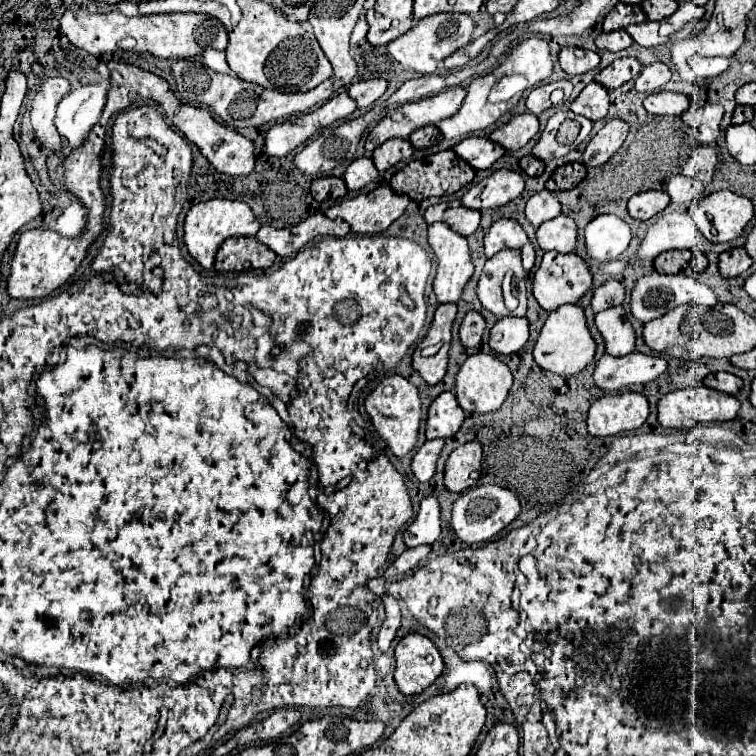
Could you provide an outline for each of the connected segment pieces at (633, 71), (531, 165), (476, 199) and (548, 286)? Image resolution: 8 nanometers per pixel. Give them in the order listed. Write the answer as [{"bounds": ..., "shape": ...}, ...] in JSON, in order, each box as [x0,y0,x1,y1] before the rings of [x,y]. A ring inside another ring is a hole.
[{"bounds":[595,58,643,90],"shape":[[[619,58],[613,64],[609,64],[607,68],[603,68],[595,76],[595,82],[605,86],[607,90],[613,90],[613,88],[619,88],[621,84],[629,82],[631,78],[635,78],[641,72],[641,68],[643,66],[635,58]]]},{"bounds":[519,156,545,176],"shape":[[[525,156],[525,158],[521,158],[521,160],[519,160],[519,166],[521,166],[521,170],[523,170],[527,176],[539,176],[539,174],[543,174],[543,170],[545,170],[545,164],[543,164],[539,158],[535,158],[535,156]]]},{"bounds":[461,168,525,210],"shape":[[[501,168],[495,170],[491,176],[483,178],[481,182],[473,184],[465,196],[461,198],[463,206],[485,210],[485,208],[499,208],[511,200],[515,200],[525,186],[525,178],[519,172]]]},{"bounds":[533,252,593,312],"shape":[[[545,252],[541,266],[533,276],[533,294],[535,294],[537,302],[545,310],[551,312],[563,304],[577,304],[583,298],[583,294],[591,288],[591,284],[593,284],[593,276],[589,272],[589,264],[579,254],[575,254],[575,252],[569,252],[569,254]]]}]

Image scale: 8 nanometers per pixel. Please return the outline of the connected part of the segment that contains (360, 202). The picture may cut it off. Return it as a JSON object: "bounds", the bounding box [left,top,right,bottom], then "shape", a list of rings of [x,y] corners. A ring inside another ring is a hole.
{"bounds":[325,186,409,234],"shape":[[[377,186],[369,194],[363,192],[325,210],[329,218],[343,218],[355,234],[385,232],[407,208],[409,196],[395,194],[389,186]]]}

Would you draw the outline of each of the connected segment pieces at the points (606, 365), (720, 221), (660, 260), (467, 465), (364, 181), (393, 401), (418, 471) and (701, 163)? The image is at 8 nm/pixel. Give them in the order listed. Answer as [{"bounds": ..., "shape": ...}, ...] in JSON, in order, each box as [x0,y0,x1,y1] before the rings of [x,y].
[{"bounds":[593,352,667,390],"shape":[[[631,352],[627,356],[615,358],[605,354],[595,368],[593,380],[603,390],[619,390],[631,384],[645,384],[655,380],[667,370],[667,360],[659,356],[647,356],[641,352]]]},{"bounds":[689,190,753,242],"shape":[[[719,190],[693,202],[689,214],[707,240],[729,242],[735,240],[753,218],[753,204],[745,196]]]},{"bounds":[655,250,691,274],"shape":[[[669,250],[665,254],[659,254],[655,258],[655,270],[661,274],[677,274],[683,272],[689,258],[691,258],[691,250]]]},{"bounds":[445,440,481,492],"shape":[[[477,440],[467,442],[451,452],[445,464],[445,486],[451,492],[465,492],[475,486],[481,474],[481,444]]]},{"bounds":[343,156,379,192],"shape":[[[363,156],[363,158],[357,158],[353,160],[345,174],[343,174],[343,180],[347,184],[347,188],[351,192],[357,192],[361,188],[365,188],[369,182],[373,182],[377,178],[379,172],[375,172],[375,164],[373,164],[373,158],[369,156]]]},{"bounds":[365,374,421,458],"shape":[[[399,374],[385,378],[365,400],[365,410],[371,416],[371,422],[379,436],[387,442],[397,458],[411,452],[419,438],[419,422],[421,422],[421,398],[417,388]]]},{"bounds":[411,438,445,482],"shape":[[[435,438],[435,440],[427,440],[419,452],[413,456],[413,462],[411,462],[411,470],[415,474],[415,478],[419,482],[427,482],[431,480],[431,476],[435,474],[435,462],[441,454],[445,446],[445,440],[443,438]]]},{"bounds":[683,144,717,184],"shape":[[[701,144],[701,146],[697,146],[691,152],[691,156],[689,156],[689,160],[687,160],[685,168],[683,168],[683,174],[689,176],[689,178],[699,180],[703,184],[709,184],[713,180],[715,166],[717,166],[717,154],[715,154],[715,150],[711,146]]]}]

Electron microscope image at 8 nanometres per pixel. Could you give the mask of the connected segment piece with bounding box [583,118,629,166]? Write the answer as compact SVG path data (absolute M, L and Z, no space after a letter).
M613 118L609 120L587 144L585 152L583 152L583 164L587 166L601 166L605 164L623 144L625 136L627 136L627 122Z

